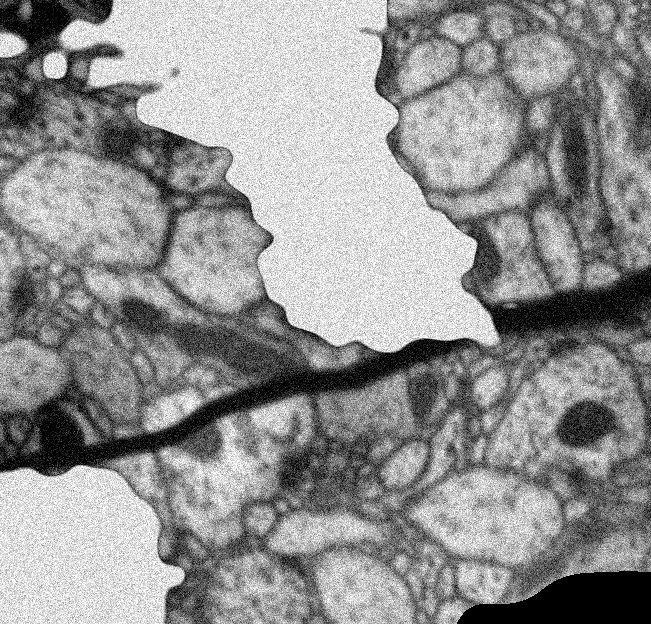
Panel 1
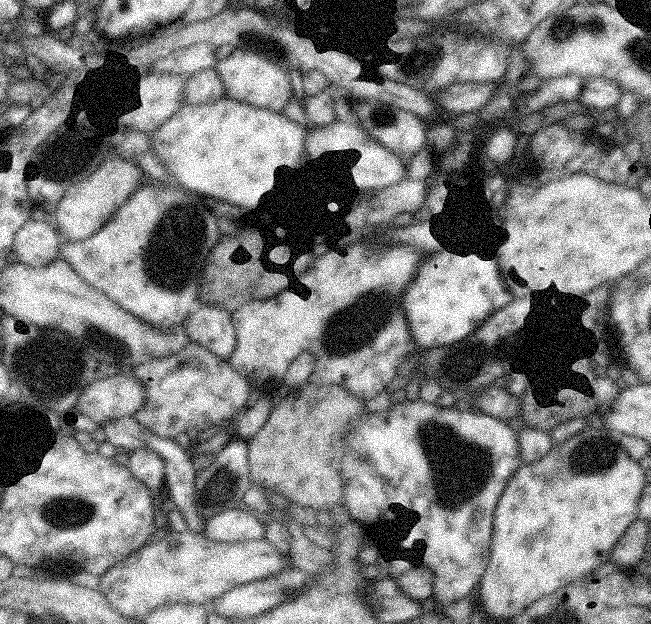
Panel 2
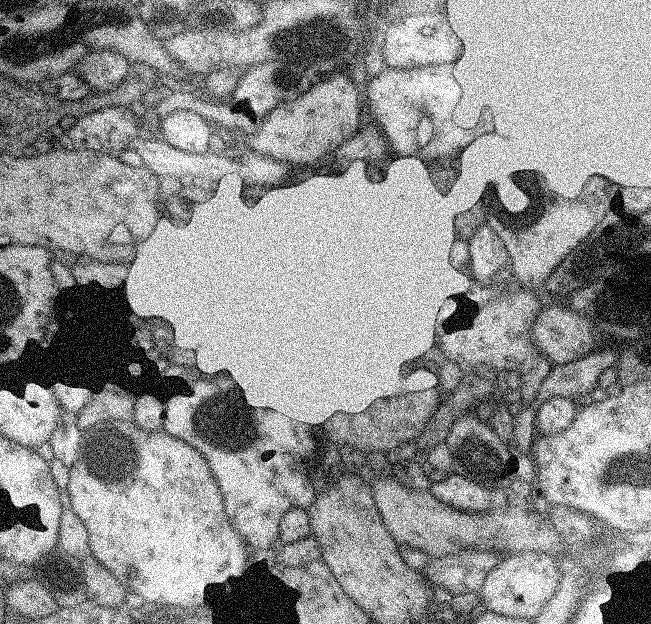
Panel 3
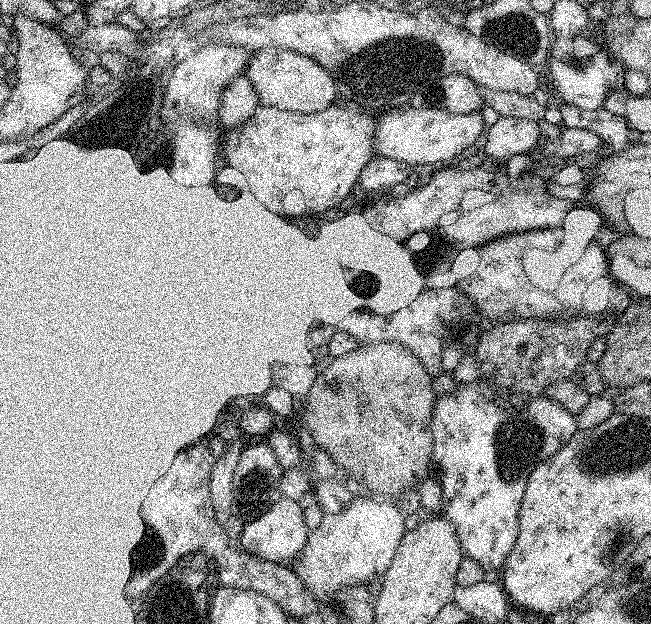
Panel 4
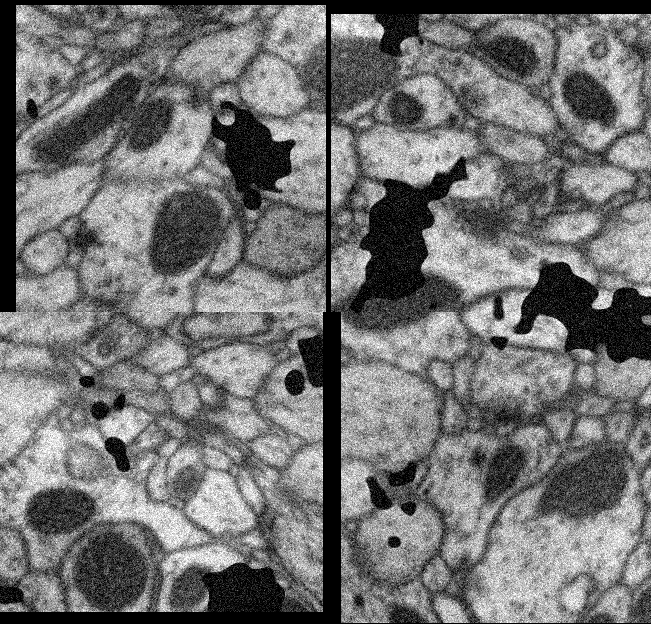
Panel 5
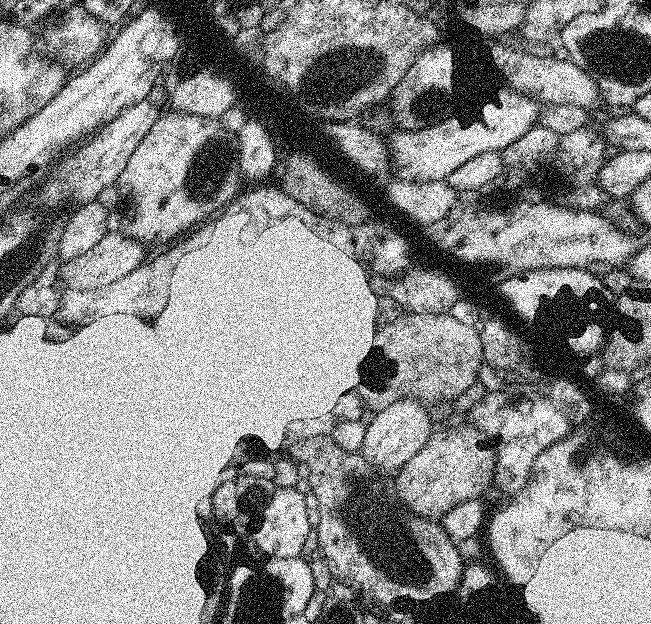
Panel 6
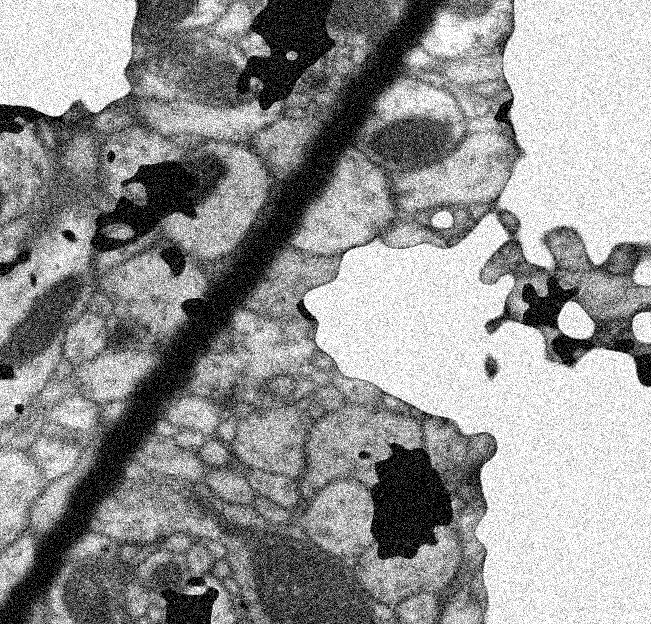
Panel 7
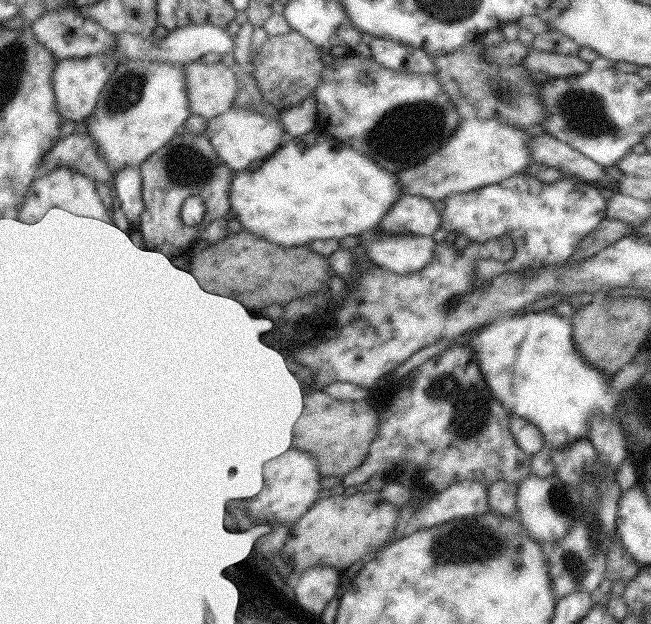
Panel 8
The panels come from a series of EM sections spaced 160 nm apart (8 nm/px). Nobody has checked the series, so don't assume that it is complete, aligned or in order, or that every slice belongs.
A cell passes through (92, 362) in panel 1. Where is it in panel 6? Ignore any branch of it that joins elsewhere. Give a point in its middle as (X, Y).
(649, 315)

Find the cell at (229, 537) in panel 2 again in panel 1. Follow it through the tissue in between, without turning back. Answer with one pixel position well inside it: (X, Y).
(405, 464)

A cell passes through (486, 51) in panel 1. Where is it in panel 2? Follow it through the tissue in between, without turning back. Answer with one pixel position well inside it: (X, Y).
(205, 86)

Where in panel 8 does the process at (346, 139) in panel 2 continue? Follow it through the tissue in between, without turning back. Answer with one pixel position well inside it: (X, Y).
(485, 151)

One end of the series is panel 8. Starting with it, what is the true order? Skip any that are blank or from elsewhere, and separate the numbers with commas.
8, 7, 6, 5, 4, 3, 2, 1

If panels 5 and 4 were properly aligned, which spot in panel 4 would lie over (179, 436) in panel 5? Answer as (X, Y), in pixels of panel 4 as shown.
(242, 443)

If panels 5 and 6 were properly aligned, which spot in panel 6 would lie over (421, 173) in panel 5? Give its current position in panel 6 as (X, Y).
(438, 164)

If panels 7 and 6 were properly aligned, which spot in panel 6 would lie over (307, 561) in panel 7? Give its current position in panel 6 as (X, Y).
(365, 471)

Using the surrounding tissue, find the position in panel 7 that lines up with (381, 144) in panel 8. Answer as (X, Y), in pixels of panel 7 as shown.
(403, 150)

